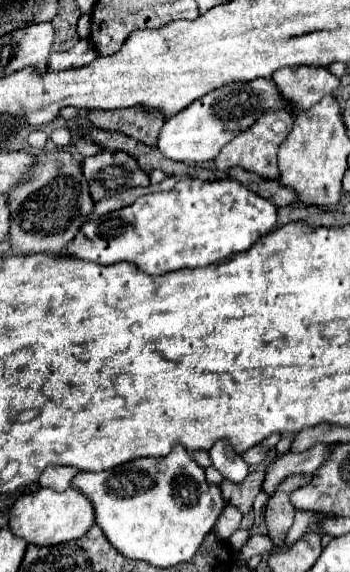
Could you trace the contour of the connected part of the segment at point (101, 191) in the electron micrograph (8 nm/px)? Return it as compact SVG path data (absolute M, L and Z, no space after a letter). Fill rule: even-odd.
M103 151L83 161L85 177L89 179L89 191L93 201L111 197L129 187L149 185L149 173L137 165L137 159L125 151Z

